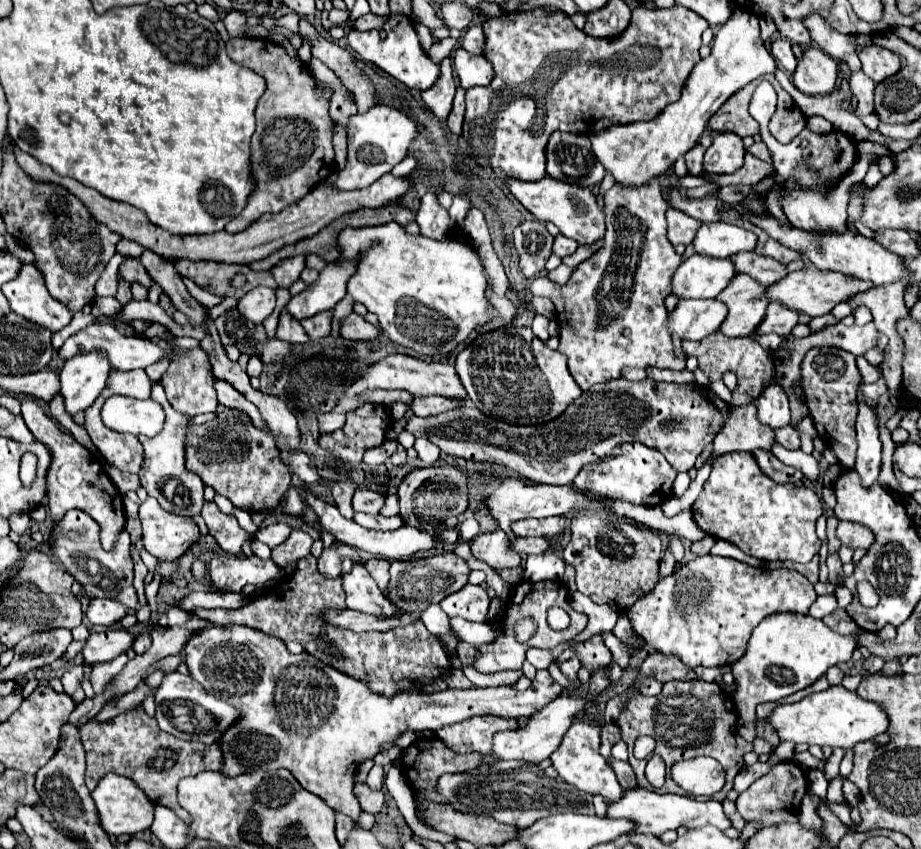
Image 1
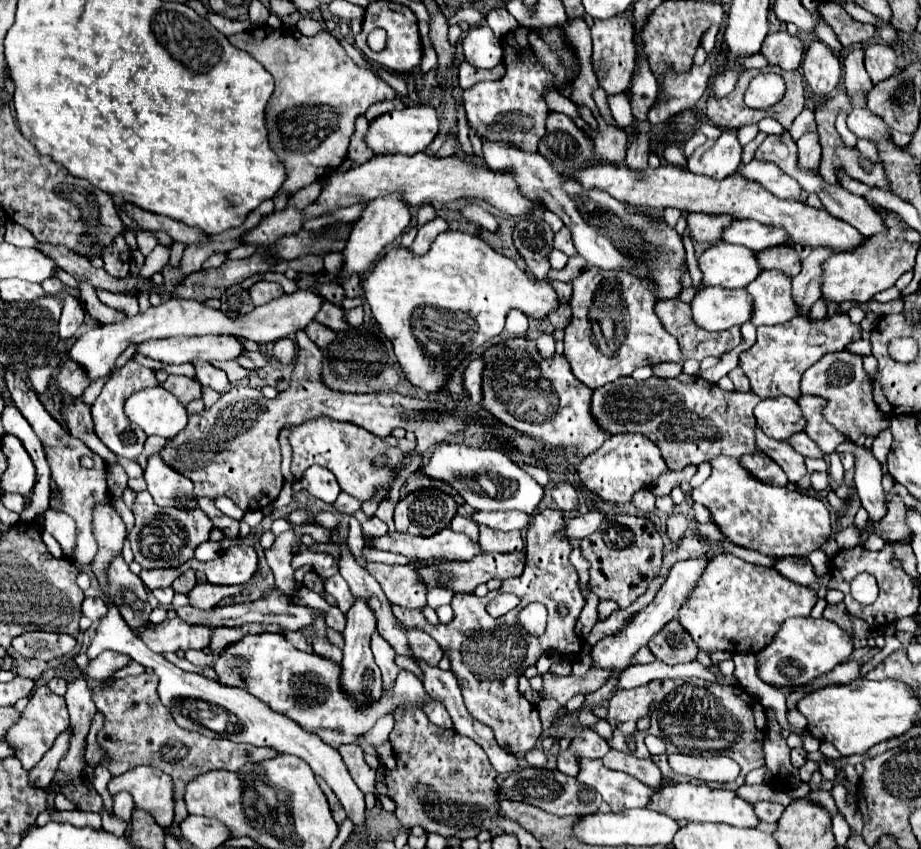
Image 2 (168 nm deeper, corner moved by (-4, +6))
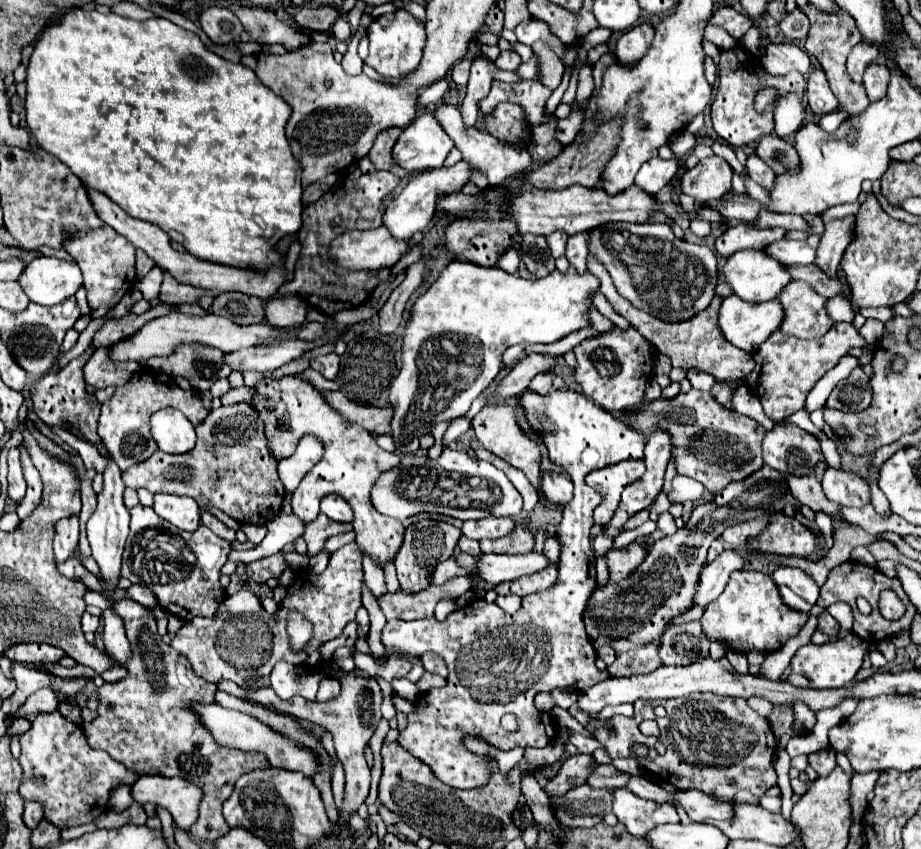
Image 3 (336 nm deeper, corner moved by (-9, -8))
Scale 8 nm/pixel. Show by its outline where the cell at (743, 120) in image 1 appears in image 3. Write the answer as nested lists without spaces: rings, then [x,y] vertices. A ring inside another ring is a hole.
[[[735,44],[729,50],[721,50],[721,60],[719,60],[719,88],[715,94],[715,100],[711,104],[711,120],[715,132],[727,140],[731,146],[743,146],[757,142],[759,138],[767,136],[773,132],[773,108],[767,108],[765,112],[757,112],[753,108],[755,96],[763,88],[775,88],[777,94],[787,94],[795,92],[803,96],[805,92],[805,80],[799,72],[791,72],[785,76],[771,76],[767,70],[763,70],[761,62],[757,56],[747,54],[743,46]]]

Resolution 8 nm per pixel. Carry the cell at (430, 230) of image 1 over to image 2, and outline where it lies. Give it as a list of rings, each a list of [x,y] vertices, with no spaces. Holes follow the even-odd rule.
[[[436,216],[434,220],[430,220],[430,222],[426,222],[424,226],[420,226],[418,236],[416,236],[414,244],[410,246],[410,250],[412,250],[414,254],[424,254],[424,252],[430,248],[430,244],[434,242],[434,238],[436,238],[440,232],[446,232],[446,230],[448,230],[448,222],[446,222],[444,218],[440,218],[440,216]]]

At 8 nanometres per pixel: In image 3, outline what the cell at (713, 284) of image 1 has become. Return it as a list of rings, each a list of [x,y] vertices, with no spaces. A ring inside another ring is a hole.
[[[743,250],[729,256],[725,268],[725,278],[731,284],[733,292],[747,302],[765,302],[779,296],[779,292],[793,280],[791,274],[787,274],[787,266],[779,260],[771,258],[765,250]]]

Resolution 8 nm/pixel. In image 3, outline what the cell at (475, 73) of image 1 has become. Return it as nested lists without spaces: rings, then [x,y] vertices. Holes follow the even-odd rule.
[[[495,80],[491,86],[491,92],[485,100],[481,100],[481,114],[491,114],[497,102],[511,102],[519,104],[525,110],[525,118],[537,126],[547,122],[549,118],[543,116],[543,108],[547,98],[551,96],[551,90],[535,80],[523,80],[517,84],[507,84],[501,80]]]

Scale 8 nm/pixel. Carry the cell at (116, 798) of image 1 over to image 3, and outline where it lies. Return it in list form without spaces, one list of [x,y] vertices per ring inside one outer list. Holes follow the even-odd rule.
[[[141,776],[133,786],[131,794],[137,802],[159,804],[167,808],[179,828],[189,830],[189,826],[199,818],[199,802],[203,790],[183,778],[165,776]]]

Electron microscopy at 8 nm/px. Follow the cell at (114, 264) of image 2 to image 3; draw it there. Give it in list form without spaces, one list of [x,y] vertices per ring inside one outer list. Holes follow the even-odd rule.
[[[101,226],[95,230],[83,230],[79,234],[67,234],[67,242],[63,242],[63,248],[79,268],[83,270],[85,276],[85,290],[87,290],[87,302],[91,308],[91,318],[103,318],[119,300],[137,284],[137,274],[135,274],[135,248],[133,244],[117,234],[111,226]]]

